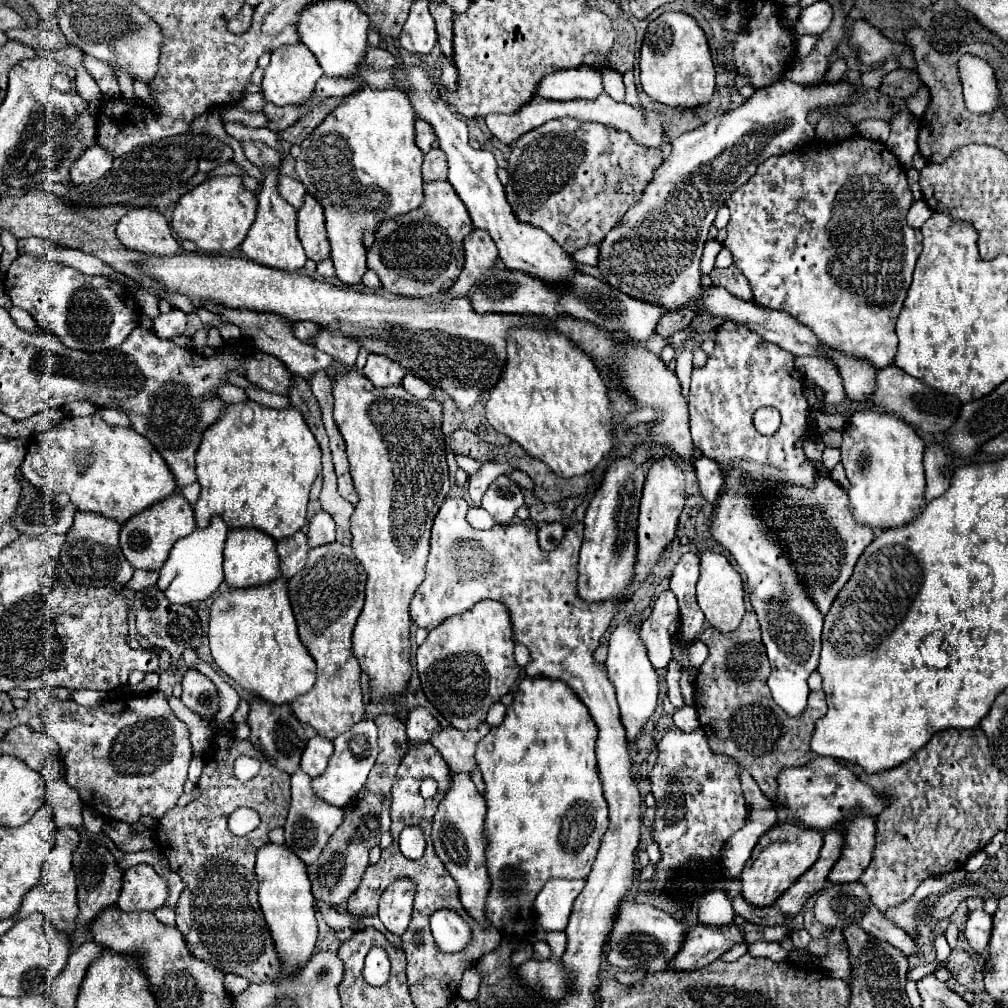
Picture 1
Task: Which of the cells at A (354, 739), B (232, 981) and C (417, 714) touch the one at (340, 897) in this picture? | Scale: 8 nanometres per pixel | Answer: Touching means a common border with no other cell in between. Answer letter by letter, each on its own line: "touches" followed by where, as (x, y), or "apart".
A: touches (372, 765)
B: apart
C: touches (406, 732)

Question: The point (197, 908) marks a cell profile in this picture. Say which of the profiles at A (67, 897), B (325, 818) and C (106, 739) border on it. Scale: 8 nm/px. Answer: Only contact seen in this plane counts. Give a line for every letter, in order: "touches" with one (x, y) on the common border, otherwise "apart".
A: apart
B: touches (290, 801)
C: touches (167, 811)

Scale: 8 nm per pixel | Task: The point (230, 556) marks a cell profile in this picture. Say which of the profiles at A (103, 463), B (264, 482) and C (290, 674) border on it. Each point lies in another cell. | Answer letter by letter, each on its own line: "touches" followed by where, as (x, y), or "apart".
A: apart
B: touches (255, 529)
C: touches (256, 585)

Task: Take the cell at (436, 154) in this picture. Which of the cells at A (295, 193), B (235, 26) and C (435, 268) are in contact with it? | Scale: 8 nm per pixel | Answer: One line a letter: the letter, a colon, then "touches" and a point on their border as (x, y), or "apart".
A: apart
B: apart
C: touches (435, 180)

